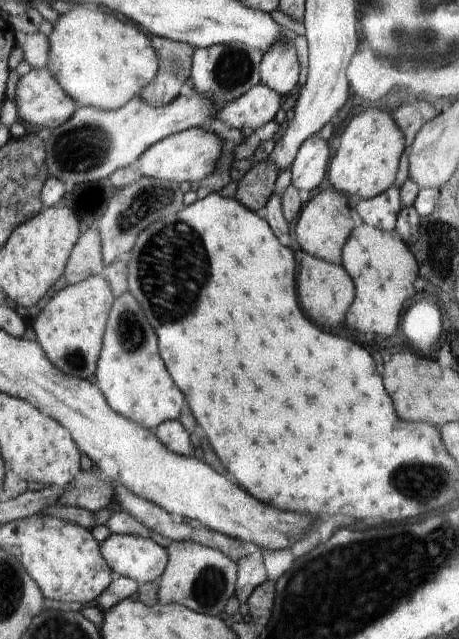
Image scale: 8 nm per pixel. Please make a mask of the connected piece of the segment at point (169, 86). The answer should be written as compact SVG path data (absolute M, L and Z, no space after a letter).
M156 34L150 44L158 55L158 72L154 80L145 86L139 96L150 106L164 106L179 96L180 88L191 76L194 48L186 42L178 42Z

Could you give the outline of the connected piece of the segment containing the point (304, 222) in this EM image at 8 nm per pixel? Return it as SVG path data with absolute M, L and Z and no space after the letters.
M322 190L313 198L306 199L296 223L297 241L303 252L336 266L341 265L344 243L354 228L350 209L347 196L340 191Z

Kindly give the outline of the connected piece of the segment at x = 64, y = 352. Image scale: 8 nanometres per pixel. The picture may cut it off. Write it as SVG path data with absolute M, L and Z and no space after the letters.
M100 274L89 276L76 284L67 285L53 297L50 297L43 305L33 326L36 333L36 341L40 343L46 358L58 370L68 376L72 376L72 378L81 379L90 378L96 372L97 360L102 348L103 334L114 299L109 282L104 274Z

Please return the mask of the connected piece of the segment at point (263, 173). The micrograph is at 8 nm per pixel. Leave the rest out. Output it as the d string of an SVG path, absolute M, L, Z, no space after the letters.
M269 159L259 163L254 162L249 169L238 174L235 199L257 212L266 206L268 198L274 194L279 174L280 170Z

